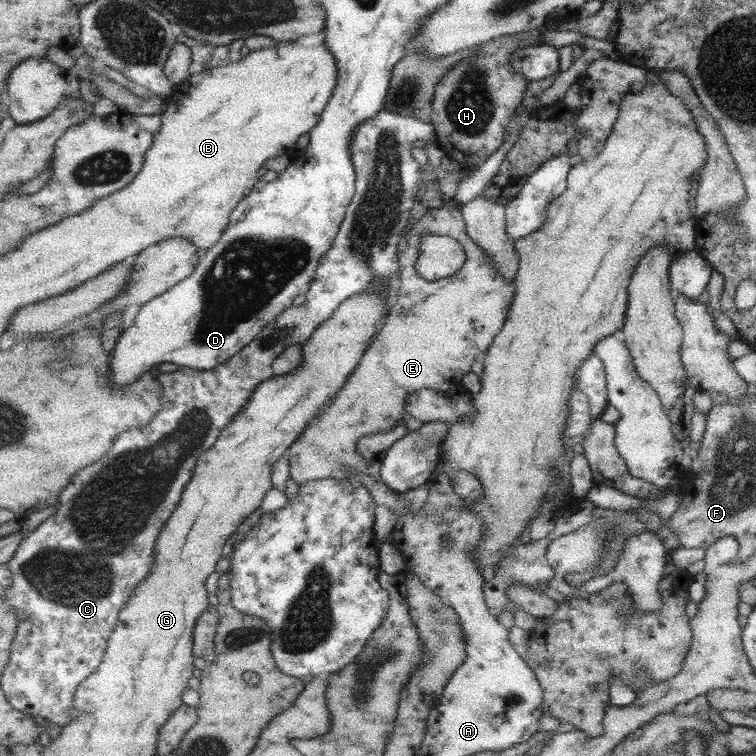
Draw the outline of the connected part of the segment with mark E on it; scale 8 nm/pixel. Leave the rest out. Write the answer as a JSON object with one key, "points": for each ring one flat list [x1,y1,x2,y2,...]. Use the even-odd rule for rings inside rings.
{"points":[[447,202,445,205,427,209,403,236,398,248,400,270,396,279,394,304,379,327,379,336,373,340,358,369,337,393,337,398,331,401,331,408,320,415,313,426,308,426,297,442,287,450,289,478,299,483,300,487,320,479,346,480,351,473,367,474,370,462,358,451,358,442,364,436,390,430,404,420,404,417,408,417,405,403,409,394,421,389,433,389,455,397,465,392,461,384,463,378,471,373,473,362,482,359,501,333,516,295,515,285,498,271,494,260,470,237,466,228,460,204,457,202,455,206,455,202],[426,234,447,235,463,245,468,257,459,272,433,282,418,273,416,264,421,239]]}

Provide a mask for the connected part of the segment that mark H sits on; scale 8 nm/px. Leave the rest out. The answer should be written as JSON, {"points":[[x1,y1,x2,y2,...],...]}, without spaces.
{"points":[[533,29,529,32,507,35,496,38,494,41,487,41,476,57,456,64,438,84,431,106,431,120,436,126,436,142,440,144,441,150,444,150,451,160,455,160,468,176,471,176,472,172,475,172,483,162,487,162,487,158,493,152,497,152,505,142,506,128,510,125,518,108,522,106,529,81,512,65,512,52,524,46,541,44,540,33]]}

